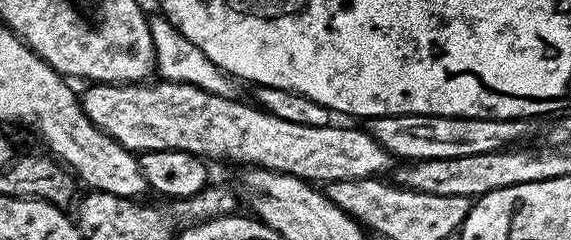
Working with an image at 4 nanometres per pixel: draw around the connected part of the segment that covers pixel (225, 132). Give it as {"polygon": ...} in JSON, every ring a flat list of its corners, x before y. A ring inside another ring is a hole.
{"polygon":[[156,80,153,86,149,84,92,84,87,88,88,91,82,94,82,105,84,115,90,119,95,126,102,132,110,135,115,142,122,144,127,150,135,152,137,155,147,154,154,150,180,150,184,154,195,154,197,158,213,160,212,158,229,158,232,162,245,162,243,165,248,168,259,168,261,170,276,170,279,174,289,174,295,178,302,178,305,182,313,184,327,184,334,180,358,180,359,178,374,178,384,176,393,169,394,159,391,154,382,148,382,144,373,141,365,129,351,130,348,126,335,126,329,124,326,126,311,126,310,124,290,124,290,120,282,120,278,116,268,113,263,108,257,108,255,105,247,106,243,100,235,98,223,98,222,96,211,94,200,87,194,87,189,83,168,82]]}

